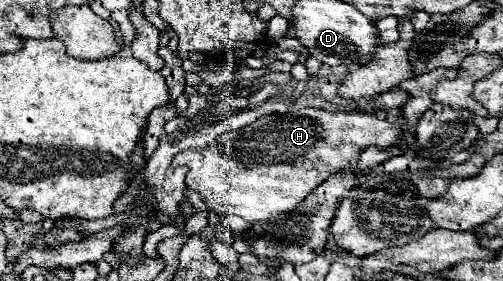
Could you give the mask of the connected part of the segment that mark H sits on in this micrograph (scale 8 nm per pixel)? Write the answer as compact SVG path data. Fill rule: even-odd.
M292 109L284 115L268 115L258 121L244 125L238 131L226 131L220 135L220 141L202 149L188 149L178 153L172 159L172 165L186 165L190 171L186 175L186 187L200 193L206 207L216 213L232 213L250 223L256 221L276 221L288 213L288 209L296 209L300 201L316 187L324 177L336 173L350 165L350 159L360 155L368 145L390 147L398 145L400 131L390 127L388 121L378 119L376 115L360 115L360 113L330 113L320 109Z

